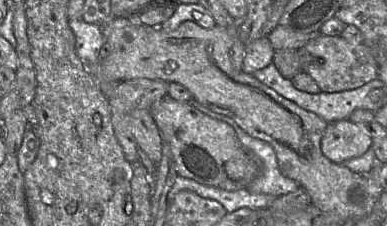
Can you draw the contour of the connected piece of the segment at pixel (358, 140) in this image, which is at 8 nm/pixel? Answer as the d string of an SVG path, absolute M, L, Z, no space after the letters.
M349 118L329 123L321 139L322 153L337 164L362 156L371 146L368 130Z

